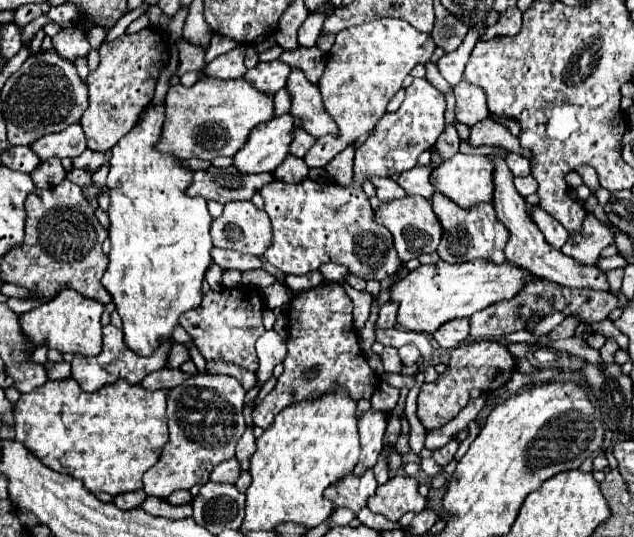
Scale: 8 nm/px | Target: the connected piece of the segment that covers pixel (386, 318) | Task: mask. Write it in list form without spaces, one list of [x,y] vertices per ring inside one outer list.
[[[386,302],[380,312],[378,312],[378,320],[376,320],[376,326],[386,330],[386,328],[394,328],[396,326],[396,304],[392,302]]]

